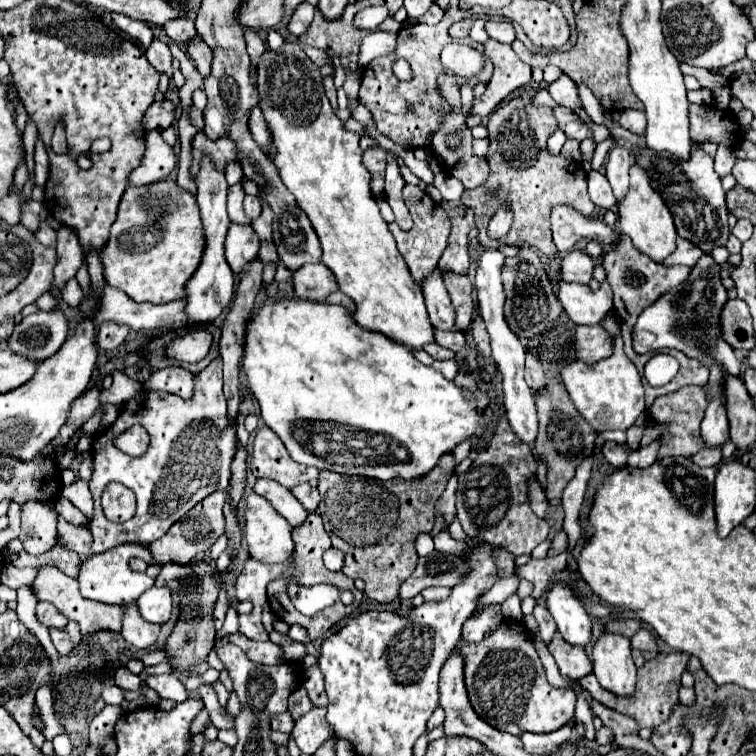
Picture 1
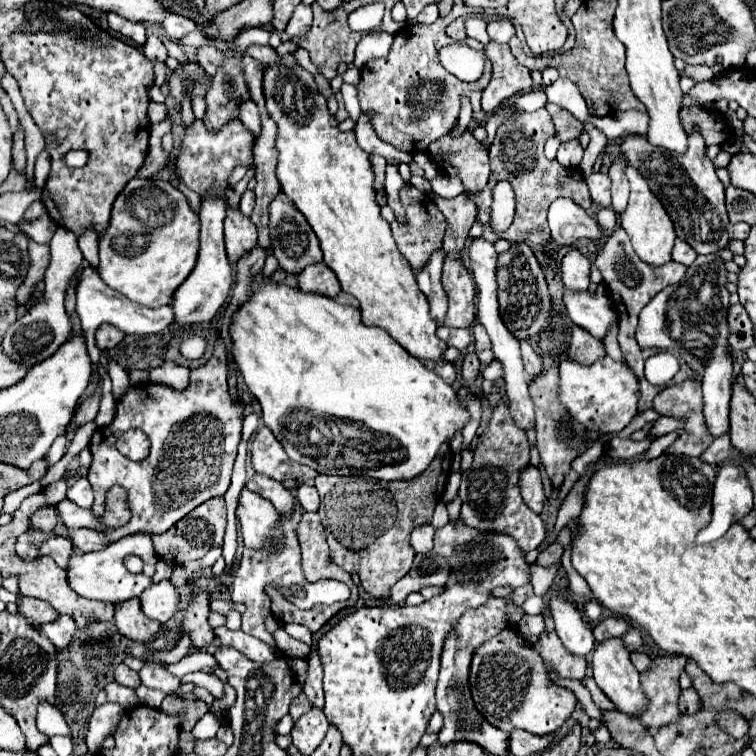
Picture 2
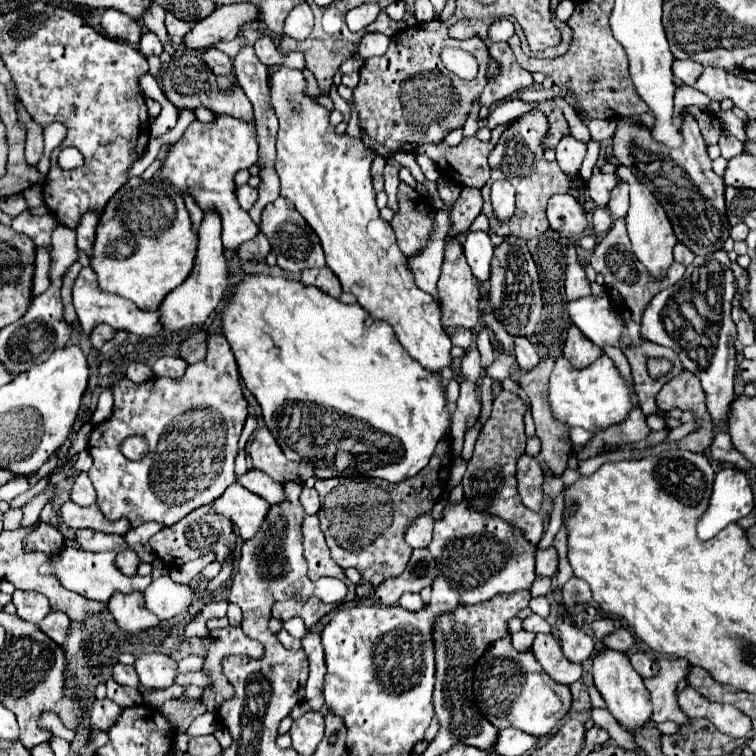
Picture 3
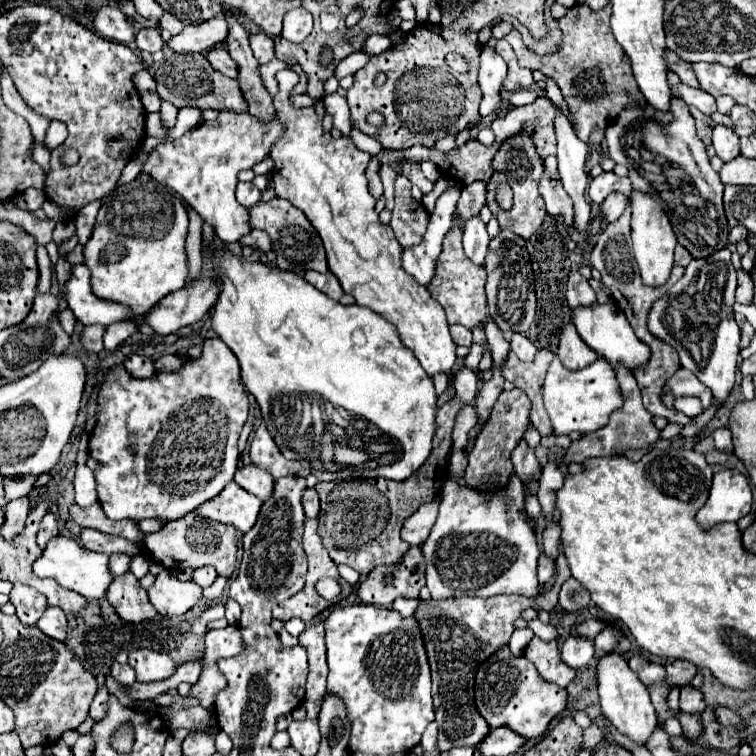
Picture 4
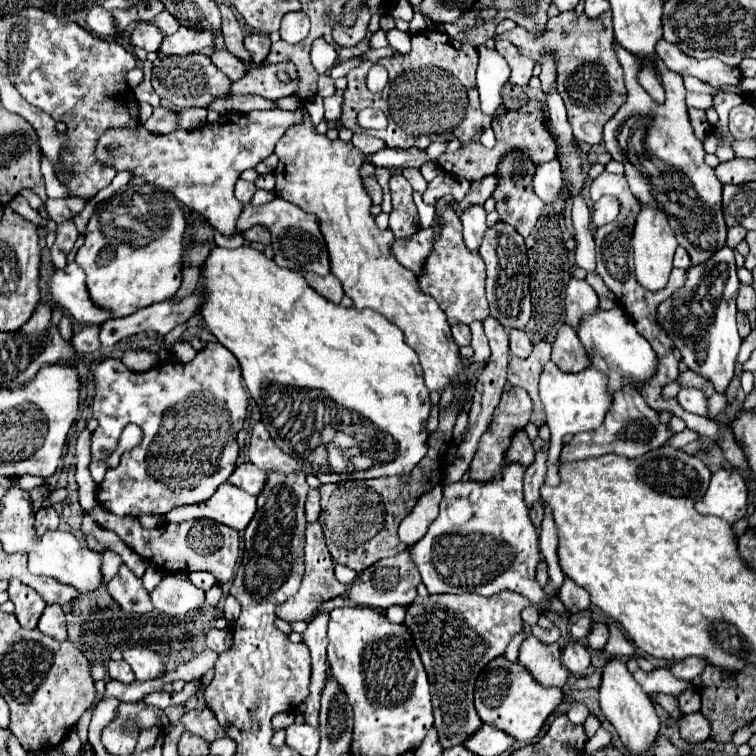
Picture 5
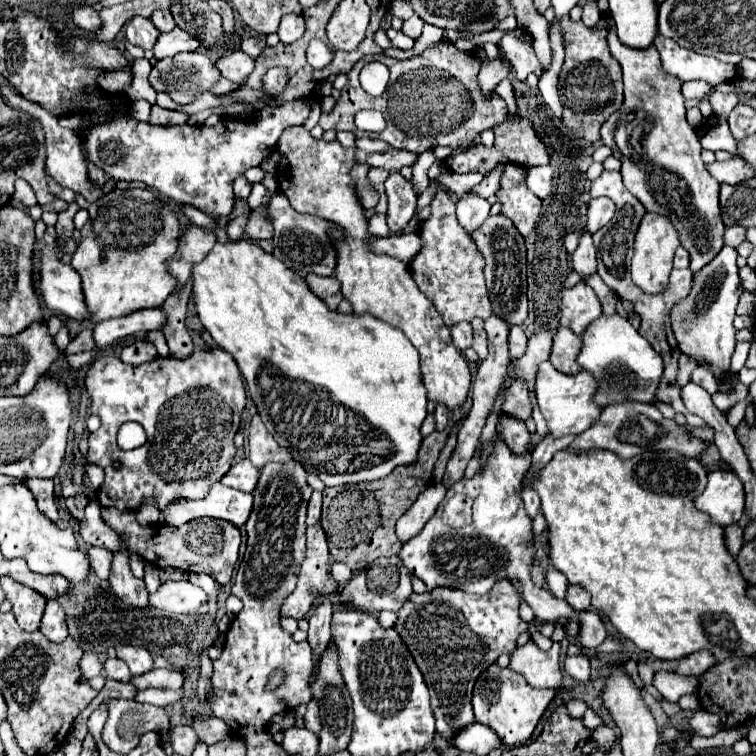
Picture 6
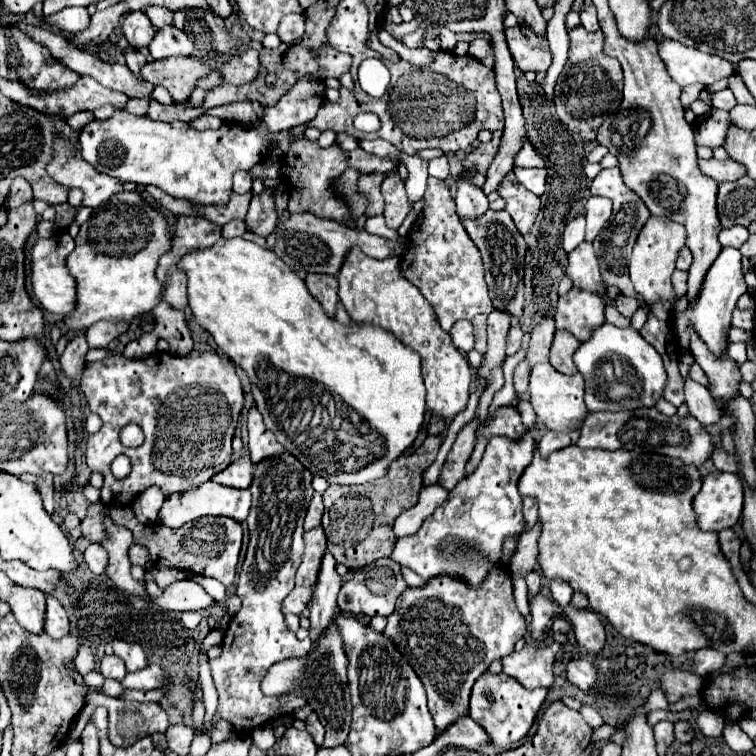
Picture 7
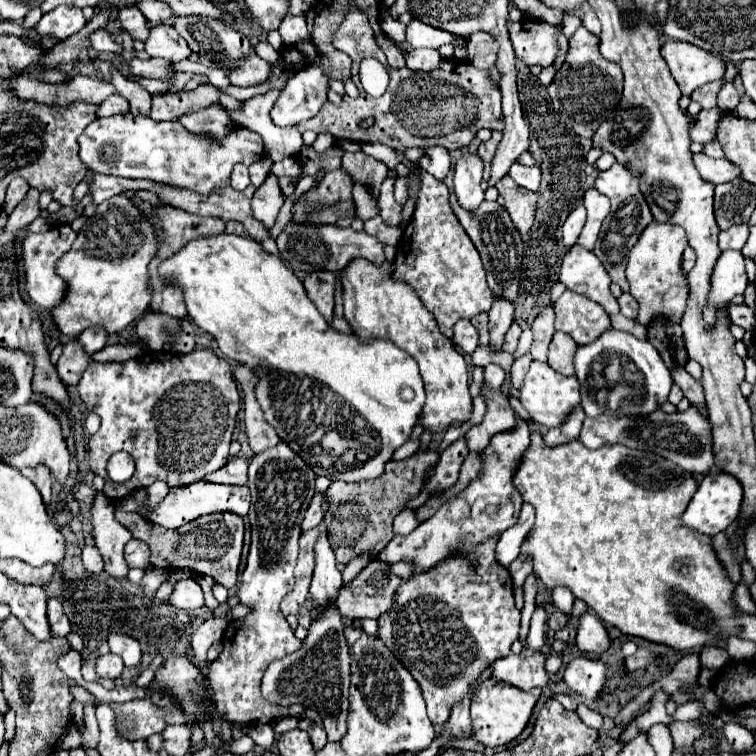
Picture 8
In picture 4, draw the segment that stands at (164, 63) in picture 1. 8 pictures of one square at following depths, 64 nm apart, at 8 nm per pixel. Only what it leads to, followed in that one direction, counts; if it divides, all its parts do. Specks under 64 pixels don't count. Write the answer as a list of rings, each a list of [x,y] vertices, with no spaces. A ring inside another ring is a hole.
[[[142,28],[136,32],[136,48],[138,50],[158,52],[158,50],[162,50],[162,46],[164,46],[164,42],[156,28]]]

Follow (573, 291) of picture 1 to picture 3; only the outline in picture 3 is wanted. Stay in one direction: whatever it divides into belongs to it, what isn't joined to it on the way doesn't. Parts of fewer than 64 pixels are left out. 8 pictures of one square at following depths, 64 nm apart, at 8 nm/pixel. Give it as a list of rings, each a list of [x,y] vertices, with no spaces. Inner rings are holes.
[[[582,296],[578,300],[570,300],[568,314],[580,332],[596,346],[620,346],[624,322],[620,320],[620,314],[614,310],[614,304],[608,296]]]

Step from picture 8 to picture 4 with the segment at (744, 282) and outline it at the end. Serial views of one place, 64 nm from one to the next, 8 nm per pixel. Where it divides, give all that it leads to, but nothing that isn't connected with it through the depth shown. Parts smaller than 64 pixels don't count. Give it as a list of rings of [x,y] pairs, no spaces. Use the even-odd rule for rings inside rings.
[[[722,248],[708,258],[694,258],[684,276],[658,298],[648,312],[648,330],[652,336],[670,344],[680,354],[680,364],[700,378],[712,390],[712,402],[722,406],[732,392],[736,376],[736,358],[740,354],[740,328],[732,314],[736,290],[736,270],[730,262],[730,250]]]

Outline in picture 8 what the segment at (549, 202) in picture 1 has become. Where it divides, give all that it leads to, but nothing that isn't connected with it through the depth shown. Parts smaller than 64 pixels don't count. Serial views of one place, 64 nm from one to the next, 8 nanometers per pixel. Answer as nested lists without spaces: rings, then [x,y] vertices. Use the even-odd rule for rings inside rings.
[[[504,176],[504,180],[500,180],[500,184],[496,184],[496,188],[498,188],[500,196],[506,200],[504,208],[508,210],[514,226],[518,228],[518,232],[522,236],[527,235],[534,224],[538,196],[530,190],[520,188],[510,176]]]

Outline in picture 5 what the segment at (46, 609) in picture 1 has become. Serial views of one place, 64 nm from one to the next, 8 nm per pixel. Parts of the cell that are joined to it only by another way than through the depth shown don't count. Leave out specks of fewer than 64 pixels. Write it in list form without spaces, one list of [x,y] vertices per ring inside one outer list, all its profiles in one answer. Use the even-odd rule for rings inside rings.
[[[10,580],[10,602],[16,606],[16,618],[20,622],[20,626],[24,628],[36,628],[40,612],[46,608],[46,602],[42,600],[42,596],[34,590],[24,586],[20,580]]]

